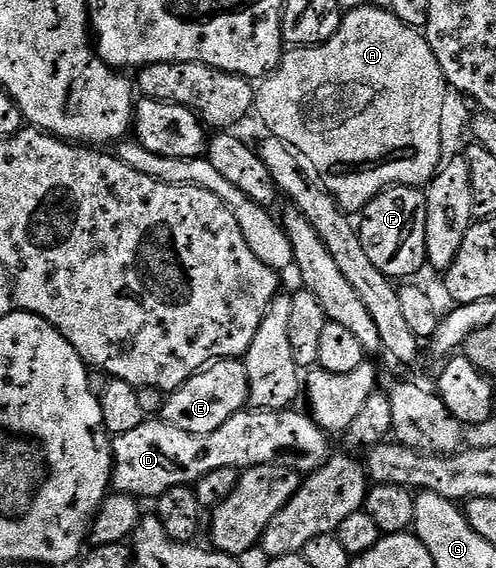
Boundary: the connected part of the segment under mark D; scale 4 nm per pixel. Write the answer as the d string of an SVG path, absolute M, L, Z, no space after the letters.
M292 408L275 412L245 410L230 417L216 432L204 435L184 432L161 418L148 418L139 428L132 428L132 432L118 434L111 439L110 453L114 462L111 480L130 482L134 484L137 498L154 500L174 487L195 485L204 475L217 468L236 467L241 472L252 467L282 465L299 474L314 473L332 456L328 444L330 438L325 430L316 425L311 416L303 411L294 411Z

